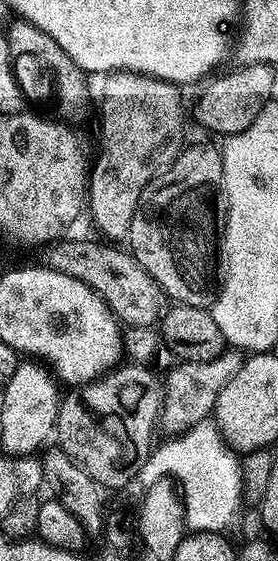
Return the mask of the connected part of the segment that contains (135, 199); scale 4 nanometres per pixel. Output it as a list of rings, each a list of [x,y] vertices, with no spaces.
[[[101,74],[94,79],[93,90],[103,97],[99,106],[99,155],[94,155],[87,184],[87,206],[91,222],[104,234],[104,239],[119,244],[124,241],[133,224],[141,192],[155,177],[169,169],[175,157],[184,149],[183,98],[180,87],[174,82],[149,78],[144,74]]]

